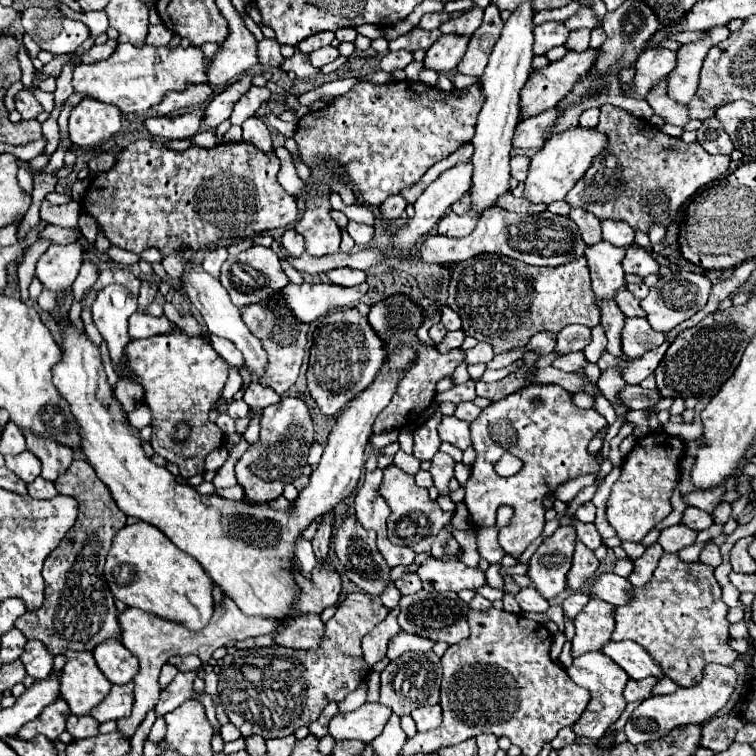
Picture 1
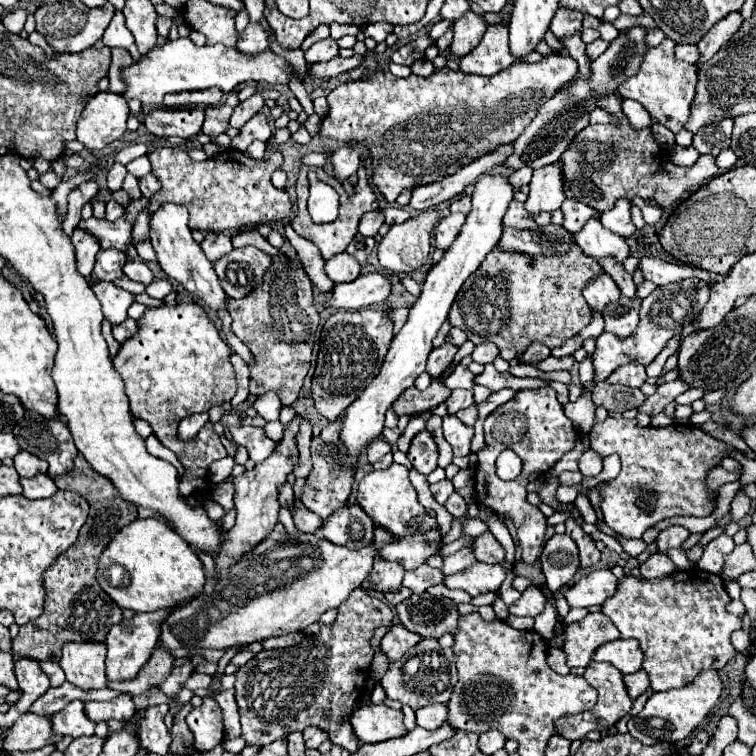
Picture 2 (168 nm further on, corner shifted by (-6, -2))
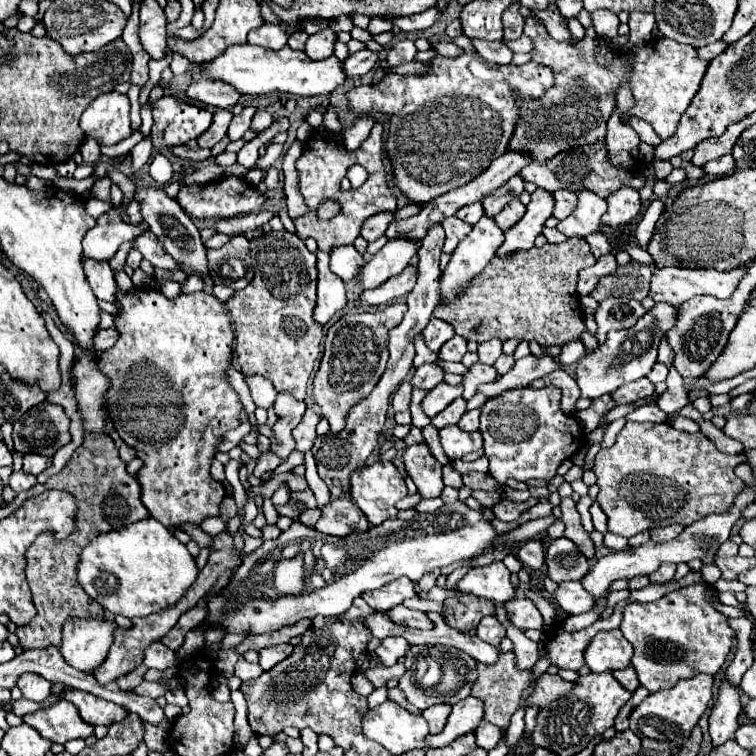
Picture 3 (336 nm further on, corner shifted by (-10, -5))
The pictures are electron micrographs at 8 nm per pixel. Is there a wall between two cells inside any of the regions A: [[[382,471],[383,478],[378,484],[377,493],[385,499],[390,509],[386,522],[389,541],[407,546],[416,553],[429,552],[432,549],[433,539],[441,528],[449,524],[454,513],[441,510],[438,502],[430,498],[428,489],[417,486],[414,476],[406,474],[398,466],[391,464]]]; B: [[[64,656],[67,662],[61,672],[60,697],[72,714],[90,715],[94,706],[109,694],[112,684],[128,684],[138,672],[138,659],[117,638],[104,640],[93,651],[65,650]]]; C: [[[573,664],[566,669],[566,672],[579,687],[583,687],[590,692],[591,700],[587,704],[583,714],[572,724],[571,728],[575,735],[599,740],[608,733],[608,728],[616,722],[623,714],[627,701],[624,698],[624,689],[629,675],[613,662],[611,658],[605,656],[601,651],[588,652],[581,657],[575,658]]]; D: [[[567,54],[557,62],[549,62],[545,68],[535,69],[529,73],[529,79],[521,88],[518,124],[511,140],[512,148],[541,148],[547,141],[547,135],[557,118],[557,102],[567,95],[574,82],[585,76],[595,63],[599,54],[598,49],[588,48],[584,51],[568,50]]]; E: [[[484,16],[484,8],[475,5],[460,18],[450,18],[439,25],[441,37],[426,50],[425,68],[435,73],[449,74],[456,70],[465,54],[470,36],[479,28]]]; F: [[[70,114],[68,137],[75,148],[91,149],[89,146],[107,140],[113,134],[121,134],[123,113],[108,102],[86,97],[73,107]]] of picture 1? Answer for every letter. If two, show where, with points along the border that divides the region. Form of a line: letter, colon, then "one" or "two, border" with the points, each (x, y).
A: one
B: two, border (92, 651), (91, 653), (96, 661), (96, 665), (112, 683)
C: one
D: two, border (555, 107), (549, 107), (535, 116), (518, 121)
E: two, border (442, 34), (458, 33), (469, 36)
F: one

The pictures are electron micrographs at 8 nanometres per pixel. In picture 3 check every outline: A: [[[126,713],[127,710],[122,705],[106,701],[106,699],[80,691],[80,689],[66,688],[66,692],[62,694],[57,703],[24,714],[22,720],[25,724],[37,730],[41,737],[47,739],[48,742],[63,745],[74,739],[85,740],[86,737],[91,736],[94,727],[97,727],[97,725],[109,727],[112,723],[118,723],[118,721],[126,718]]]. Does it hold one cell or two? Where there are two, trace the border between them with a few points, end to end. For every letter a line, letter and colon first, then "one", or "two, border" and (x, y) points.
A: two, border (61, 697), (69, 700), (78, 711), (78, 714), (93, 728)

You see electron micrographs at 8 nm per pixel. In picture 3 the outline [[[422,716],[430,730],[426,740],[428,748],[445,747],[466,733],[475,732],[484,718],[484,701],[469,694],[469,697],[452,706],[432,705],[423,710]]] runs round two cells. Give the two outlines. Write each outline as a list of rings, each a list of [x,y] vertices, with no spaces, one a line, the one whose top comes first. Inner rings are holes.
[[[473,694],[452,705],[447,724],[443,731],[436,735],[428,735],[428,748],[445,747],[455,739],[475,732],[479,722],[484,718],[484,701]]]
[[[446,704],[432,705],[428,709],[423,710],[422,716],[427,721],[430,735],[436,735],[443,731],[451,710],[452,706]]]

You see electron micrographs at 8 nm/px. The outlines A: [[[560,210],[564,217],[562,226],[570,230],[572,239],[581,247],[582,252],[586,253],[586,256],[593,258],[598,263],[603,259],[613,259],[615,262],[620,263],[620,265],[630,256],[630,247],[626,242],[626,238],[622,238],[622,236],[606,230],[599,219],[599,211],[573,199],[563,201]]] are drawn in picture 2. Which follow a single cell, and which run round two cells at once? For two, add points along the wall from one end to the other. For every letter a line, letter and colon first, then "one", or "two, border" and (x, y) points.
A: two, border (598, 218), (592, 217), (582, 228), (572, 233)

